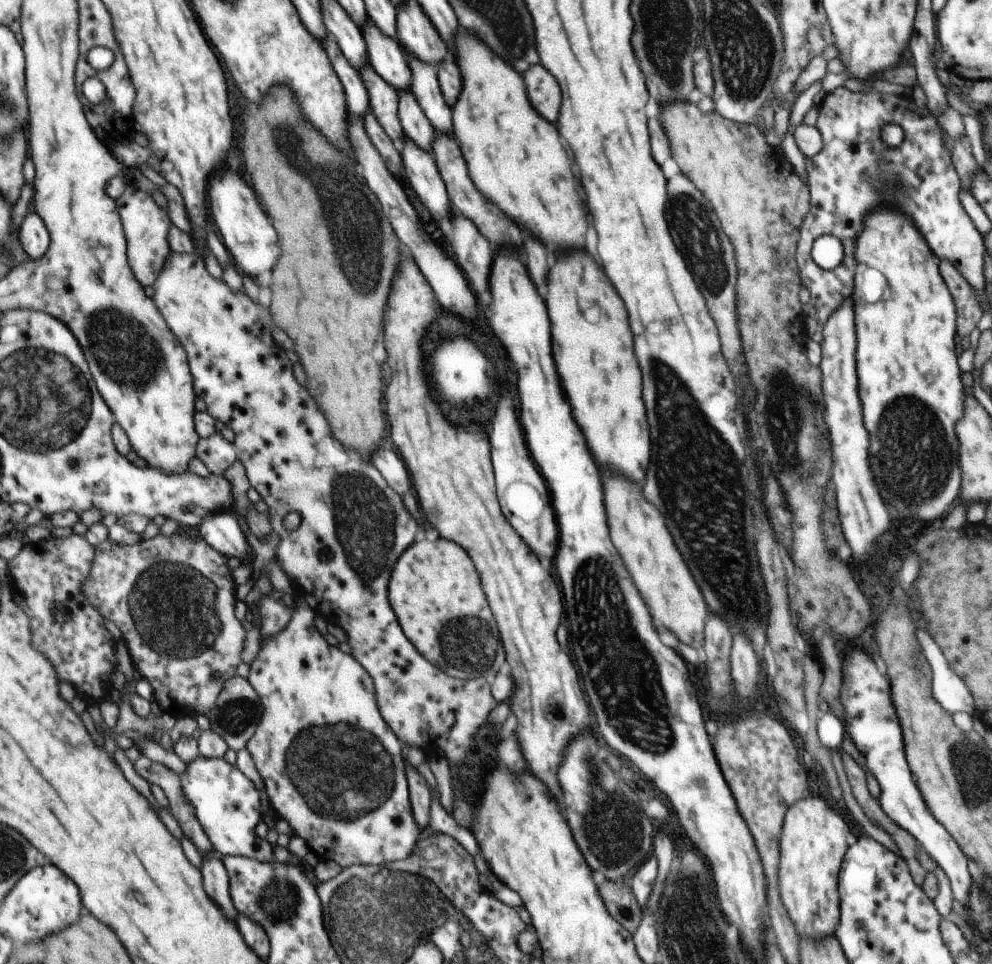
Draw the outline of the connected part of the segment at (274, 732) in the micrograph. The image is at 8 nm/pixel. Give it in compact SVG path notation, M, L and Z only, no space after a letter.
M301 598L297 600L291 622L279 634L261 642L258 655L249 665L247 679L260 694L266 711L255 736L246 748L264 782L272 809L276 815L289 822L297 836L303 838L320 859L331 859L341 866L381 866L383 863L406 859L419 836L419 828L415 826L416 820L413 820L409 785L405 782L405 760L399 754L400 740L379 712L370 673L353 656L329 644L327 638L317 630L315 616L319 613L320 611L309 606L305 598Z

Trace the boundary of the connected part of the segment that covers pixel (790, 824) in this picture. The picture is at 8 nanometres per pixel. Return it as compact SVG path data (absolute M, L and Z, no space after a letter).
M810 796L793 803L793 806L786 810L781 827L781 838L779 838L779 886L778 891L783 906L790 915L791 922L797 929L799 936L811 937L819 940L833 934L838 923L838 890L837 877L843 855L847 850L847 834L849 826L845 820L835 814L823 798Z

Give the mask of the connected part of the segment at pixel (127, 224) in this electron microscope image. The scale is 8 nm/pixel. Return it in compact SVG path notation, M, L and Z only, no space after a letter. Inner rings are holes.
M135 190L135 198L119 198L117 204L128 240L128 255L132 271L143 286L153 287L173 254L169 242L169 231L174 225L173 221L169 218L169 214L151 199L151 195L143 190Z

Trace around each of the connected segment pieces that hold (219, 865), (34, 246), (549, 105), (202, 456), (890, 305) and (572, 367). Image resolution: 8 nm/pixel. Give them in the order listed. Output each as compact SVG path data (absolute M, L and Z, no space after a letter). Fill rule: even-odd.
M209 853L203 859L203 876L205 876L205 888L211 894L211 898L227 912L229 918L237 918L239 912L231 900L229 892L229 874L225 866L223 856L218 853Z
M37 212L28 213L19 229L19 240L31 260L43 258L51 246L51 236L41 215Z
M541 66L531 68L531 72L525 72L523 76L527 76L527 92L531 92L531 104L539 108L539 116L555 122L561 100L555 78Z
M220 433L211 438L202 438L198 444L199 458L211 474L224 475L238 461L238 448L235 442L227 442Z
M879 208L879 212L870 212L865 216L864 228L855 238L856 246L854 252L855 268L853 269L852 311L855 316L855 338L857 338L857 352L855 352L855 364L857 364L857 380L859 380L859 400L863 404L863 426L869 432L869 450L867 454L873 460L873 482L879 484L879 492L883 492L883 502L895 508L895 512L905 518L905 520L935 520L941 514L947 512L949 504L957 498L959 494L959 456L958 442L954 433L955 422L963 415L963 389L959 382L959 368L955 362L955 308L953 299L949 294L946 284L937 272L940 261L933 253L933 250L925 244L925 238L915 230L916 226L911 224L911 220L897 212L897 210L885 210Z
M563 252L557 256L547 274L545 300L547 308L551 308L551 328L555 328L555 364L559 364L559 376L563 376L563 390L567 392L567 400L571 400L575 420L579 428L583 428L583 436L587 436L587 448L595 452L595 460L599 460L601 466L615 468L625 478L641 482L649 464L649 432L641 402L641 376L633 356L633 340L623 302L601 266L597 266L587 252ZM589 308L595 308L599 314L595 322L583 318L583 310Z

